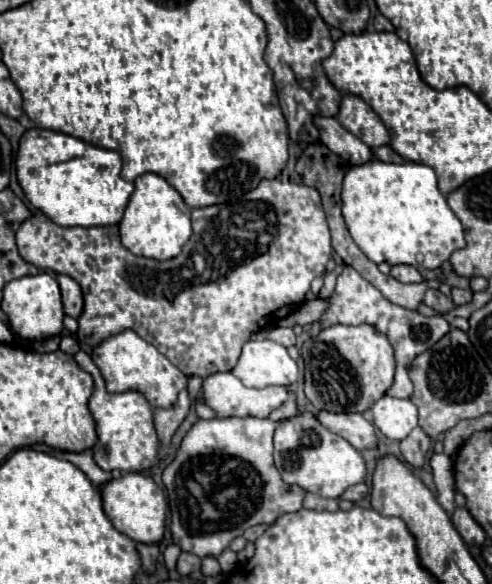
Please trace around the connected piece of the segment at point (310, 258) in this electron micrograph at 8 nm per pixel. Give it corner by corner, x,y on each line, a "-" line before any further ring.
262,180
254,190
234,202
194,208
192,226
194,232
184,250
166,262
134,256
122,246
118,226
62,228
42,212
22,222
16,232
16,244
26,262
36,264
40,270
66,274
84,288
84,312
78,318
80,328
76,334
80,342
94,348
112,334
134,330
186,376
206,378
216,372
232,370
252,332
266,328
302,306
312,280
324,274
332,246
320,194
316,188
291,181

